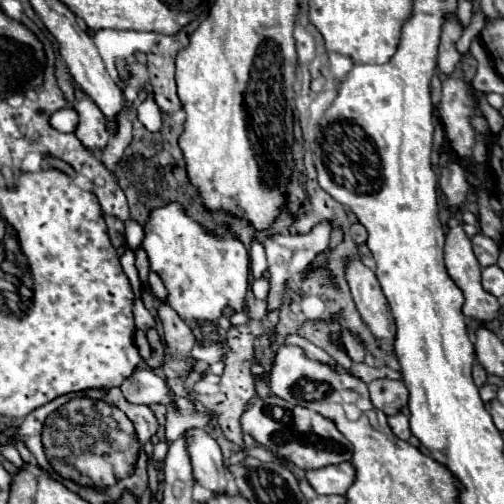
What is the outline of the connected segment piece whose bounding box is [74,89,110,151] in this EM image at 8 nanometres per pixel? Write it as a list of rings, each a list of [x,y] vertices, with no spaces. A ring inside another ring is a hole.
[[[80,89],[76,91],[76,97],[80,99],[80,103],[76,105],[76,111],[80,115],[80,123],[74,133],[88,151],[96,151],[96,149],[102,151],[106,147],[106,143],[110,141],[110,133],[106,129],[104,115],[100,113],[100,109],[94,105],[92,99],[86,99],[86,101],[82,99],[84,93]]]

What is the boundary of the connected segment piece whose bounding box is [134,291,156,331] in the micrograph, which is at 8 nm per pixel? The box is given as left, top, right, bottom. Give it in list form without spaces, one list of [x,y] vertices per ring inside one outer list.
[[[140,291],[136,293],[136,299],[134,299],[134,319],[136,319],[136,327],[138,327],[138,329],[144,329],[144,331],[156,325],[152,313],[150,313],[150,311],[142,305],[142,301],[140,301]]]

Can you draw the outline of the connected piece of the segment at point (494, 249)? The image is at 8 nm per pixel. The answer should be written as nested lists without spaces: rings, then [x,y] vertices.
[[[482,233],[474,235],[474,237],[472,237],[472,247],[474,247],[476,259],[478,259],[478,263],[480,263],[482,267],[496,265],[496,261],[498,261],[498,245],[496,245],[490,237],[486,237],[486,235],[482,235]]]

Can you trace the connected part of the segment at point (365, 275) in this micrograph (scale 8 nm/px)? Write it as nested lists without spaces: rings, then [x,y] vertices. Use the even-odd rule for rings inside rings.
[[[350,261],[346,267],[346,279],[354,297],[354,303],[360,311],[362,321],[372,331],[374,339],[388,339],[388,343],[394,343],[396,325],[394,317],[390,313],[388,301],[380,289],[380,283],[376,275],[360,261]]]

